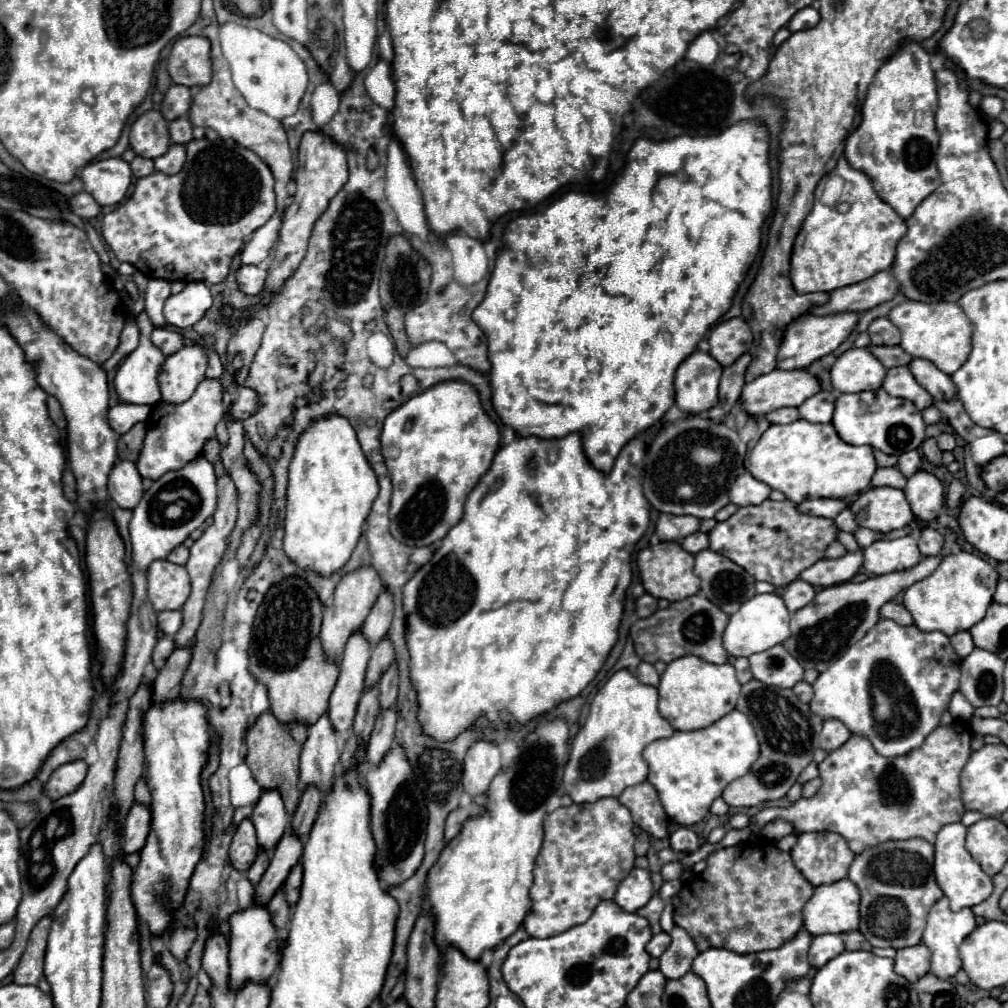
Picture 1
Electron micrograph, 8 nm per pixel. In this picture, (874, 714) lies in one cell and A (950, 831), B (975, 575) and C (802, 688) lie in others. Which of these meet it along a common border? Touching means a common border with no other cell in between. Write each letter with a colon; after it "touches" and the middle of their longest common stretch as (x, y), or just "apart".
A: apart
B: touches (931, 630)
C: touches (812, 693)

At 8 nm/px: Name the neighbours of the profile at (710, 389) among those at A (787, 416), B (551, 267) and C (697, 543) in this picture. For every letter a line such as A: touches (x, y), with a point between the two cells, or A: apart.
A: apart
B: touches (675, 373)
C: apart

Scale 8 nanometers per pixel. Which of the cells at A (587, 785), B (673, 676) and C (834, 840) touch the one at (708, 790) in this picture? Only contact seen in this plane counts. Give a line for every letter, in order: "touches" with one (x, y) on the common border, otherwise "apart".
A: touches (649, 744)
B: touches (706, 726)
C: apart

